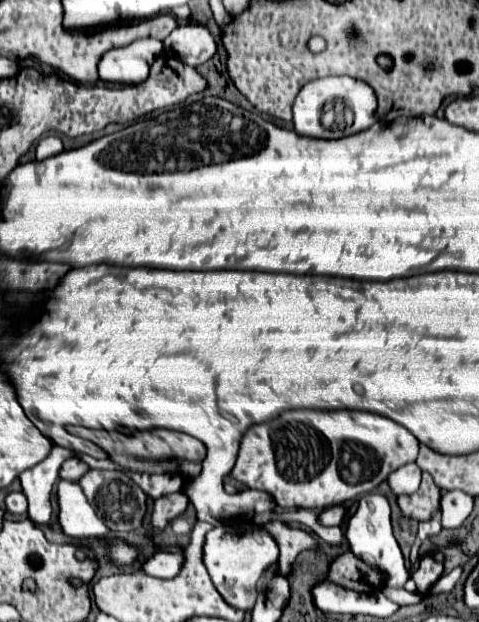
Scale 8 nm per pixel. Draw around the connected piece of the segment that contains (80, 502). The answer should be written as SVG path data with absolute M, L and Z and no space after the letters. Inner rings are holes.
M68 480L58 482L58 506L60 506L58 520L62 518L60 526L66 536L70 538L98 536L100 538L108 532L106 524L94 512L82 488L78 486L78 482L68 482Z

